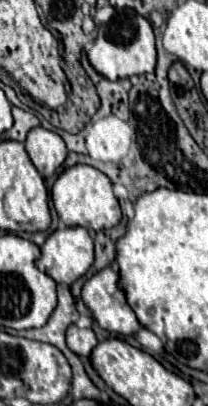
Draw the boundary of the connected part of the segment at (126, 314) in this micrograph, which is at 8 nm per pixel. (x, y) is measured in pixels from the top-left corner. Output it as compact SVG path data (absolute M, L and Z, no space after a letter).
M103 268L93 274L81 290L81 300L93 314L95 322L109 332L117 334L135 334L139 322L125 302L125 294L117 286L119 274L113 268Z

